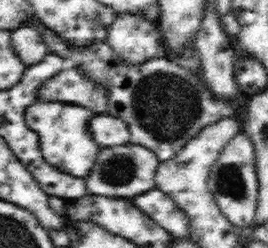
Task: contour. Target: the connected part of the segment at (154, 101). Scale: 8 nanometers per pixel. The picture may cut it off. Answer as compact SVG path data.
M45 25L40 26L40 33L49 53L68 58L73 68L110 92L104 113L125 122L131 135L129 142L152 150L160 162L173 158L204 126L222 118L233 118L242 111L242 102L215 95L201 74L193 73L165 56L129 63L104 40L85 48L70 48Z

